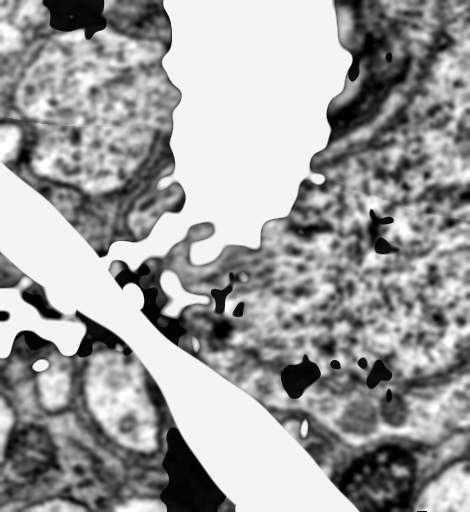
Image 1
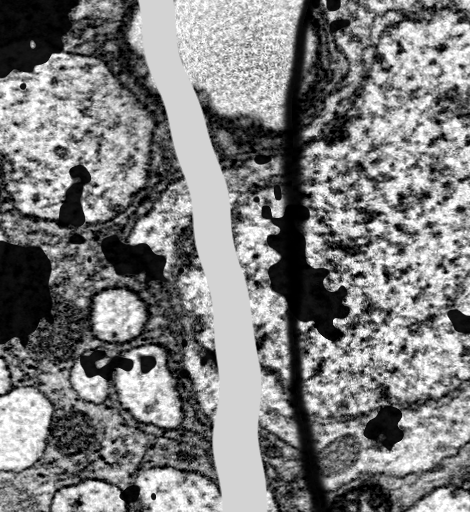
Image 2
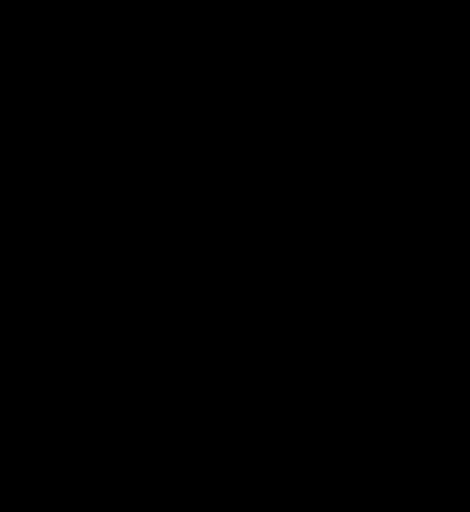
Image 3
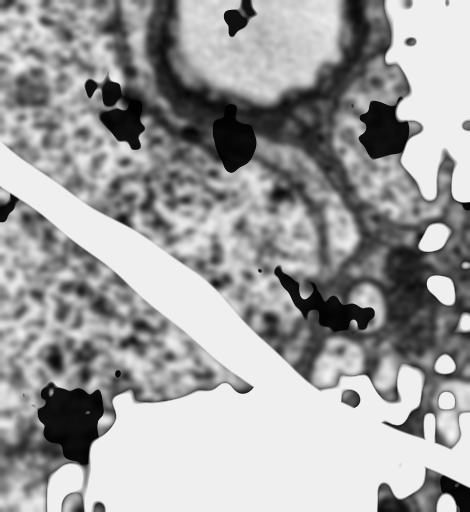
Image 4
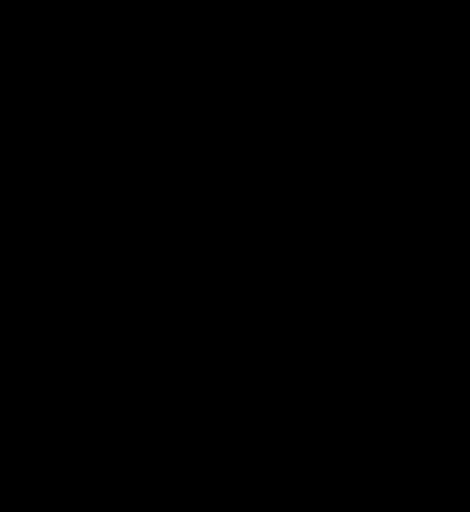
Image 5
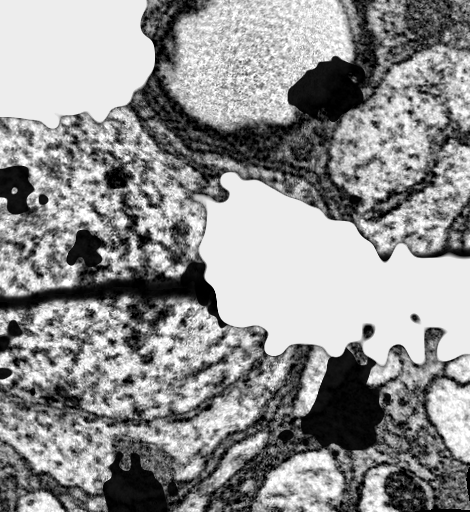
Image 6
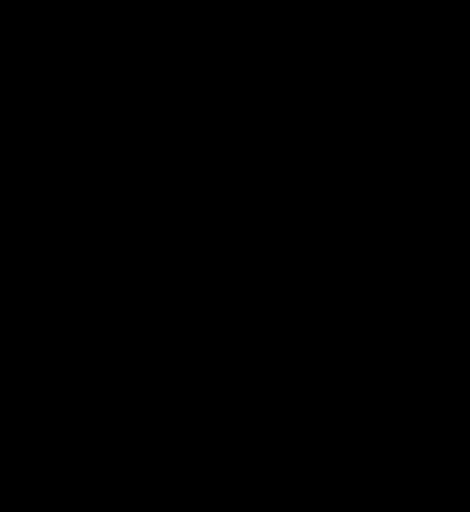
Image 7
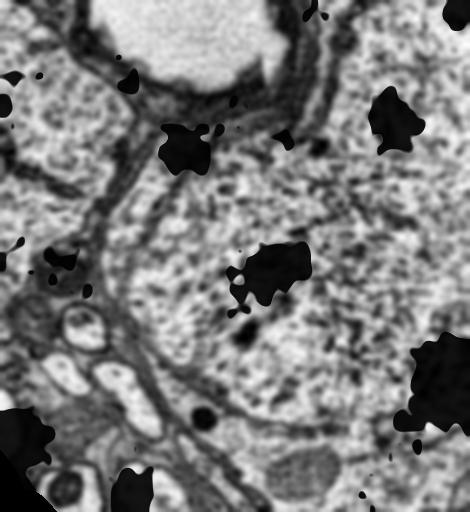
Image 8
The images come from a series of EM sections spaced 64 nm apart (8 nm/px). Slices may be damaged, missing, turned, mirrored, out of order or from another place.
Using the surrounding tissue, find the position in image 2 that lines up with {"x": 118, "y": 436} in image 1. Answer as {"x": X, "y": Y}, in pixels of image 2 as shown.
{"x": 147, "y": 412}

